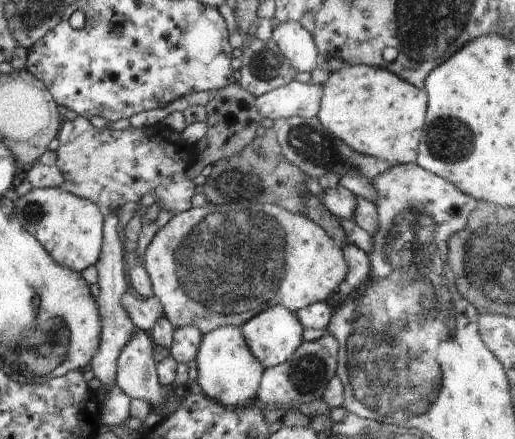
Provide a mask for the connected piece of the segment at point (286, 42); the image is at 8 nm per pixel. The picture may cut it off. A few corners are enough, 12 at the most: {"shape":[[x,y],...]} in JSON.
{"shape":[[299,21],[277,22],[272,39],[296,72],[319,64],[312,34]]}

